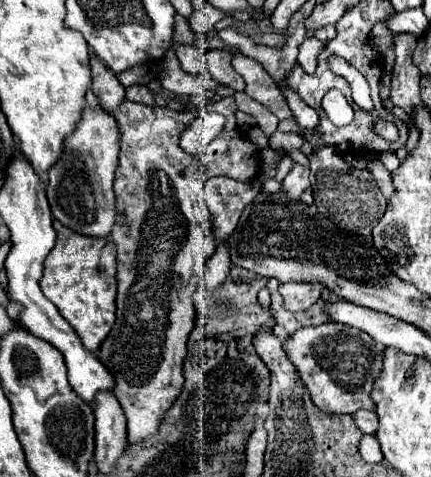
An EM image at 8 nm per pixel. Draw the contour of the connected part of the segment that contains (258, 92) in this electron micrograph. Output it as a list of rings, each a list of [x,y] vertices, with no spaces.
[[[235,53],[233,65],[235,65],[235,71],[241,73],[241,77],[245,79],[245,83],[247,83],[245,93],[249,97],[253,97],[261,105],[265,105],[269,111],[273,111],[279,117],[279,121],[293,119],[293,113],[291,113],[283,93],[279,93],[279,87],[271,81],[269,73],[263,69],[261,63],[257,63],[251,57],[243,57],[243,55]]]

